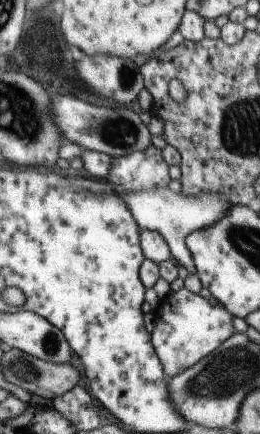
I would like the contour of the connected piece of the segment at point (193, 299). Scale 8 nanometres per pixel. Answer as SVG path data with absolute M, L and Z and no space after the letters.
M185 287L160 301L154 312L155 326L150 342L166 376L174 378L194 366L235 333L232 315L220 303L214 298L206 300L199 293L192 293Z

